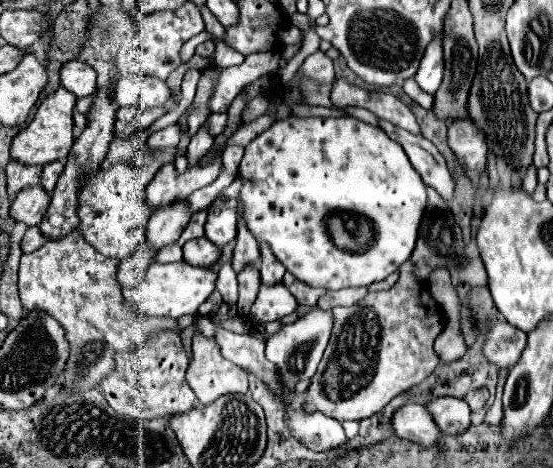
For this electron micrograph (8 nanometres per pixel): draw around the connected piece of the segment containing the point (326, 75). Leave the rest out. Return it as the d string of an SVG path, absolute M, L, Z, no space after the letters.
M317 50L315 54L311 54L311 56L303 62L299 74L307 76L307 78L313 78L313 80L317 80L317 82L333 82L333 80L335 80L331 58L329 58L325 52L321 52L321 50Z

